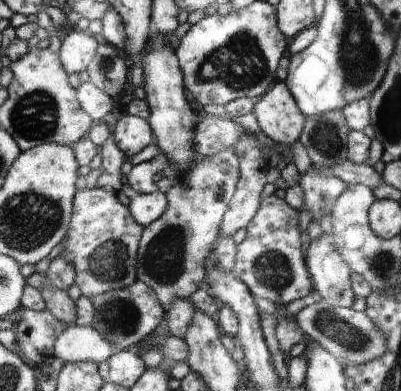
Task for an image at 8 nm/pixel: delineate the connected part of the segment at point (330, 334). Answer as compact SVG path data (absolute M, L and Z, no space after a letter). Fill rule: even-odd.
M320 301L301 309L295 316L305 338L315 340L323 346L341 366L345 364L367 364L373 358L385 354L385 338L377 330L377 326L369 320L365 311L355 311L353 308L332 307L325 301Z

